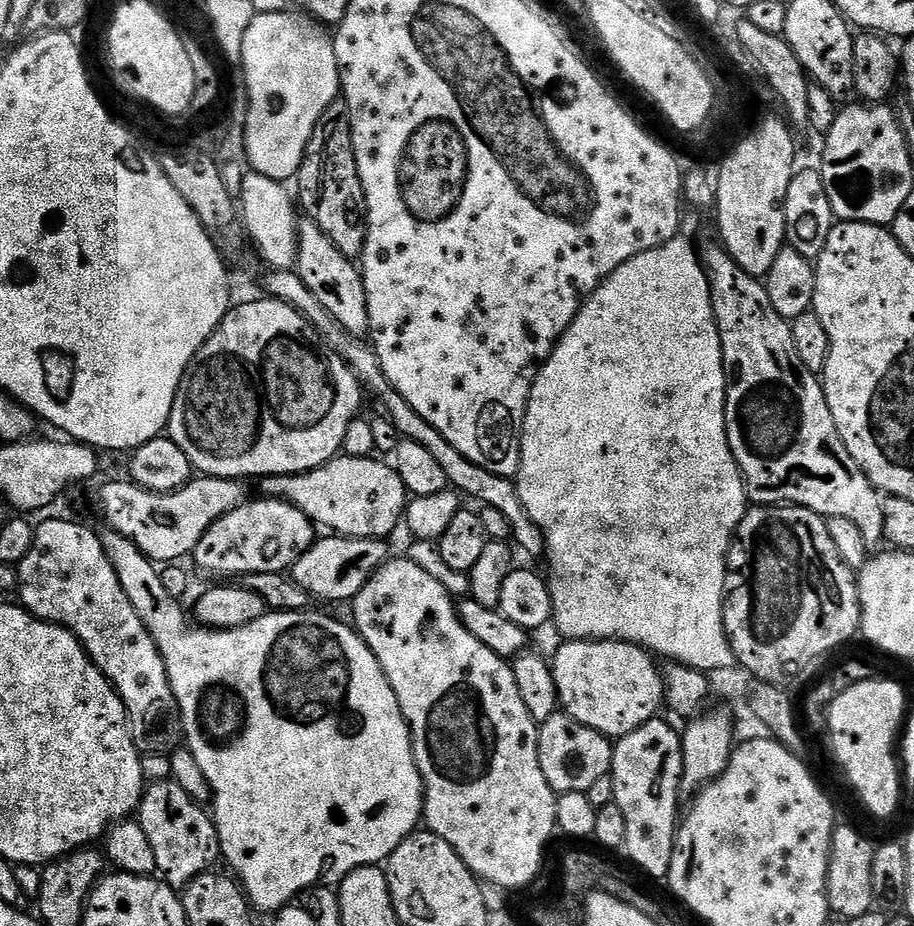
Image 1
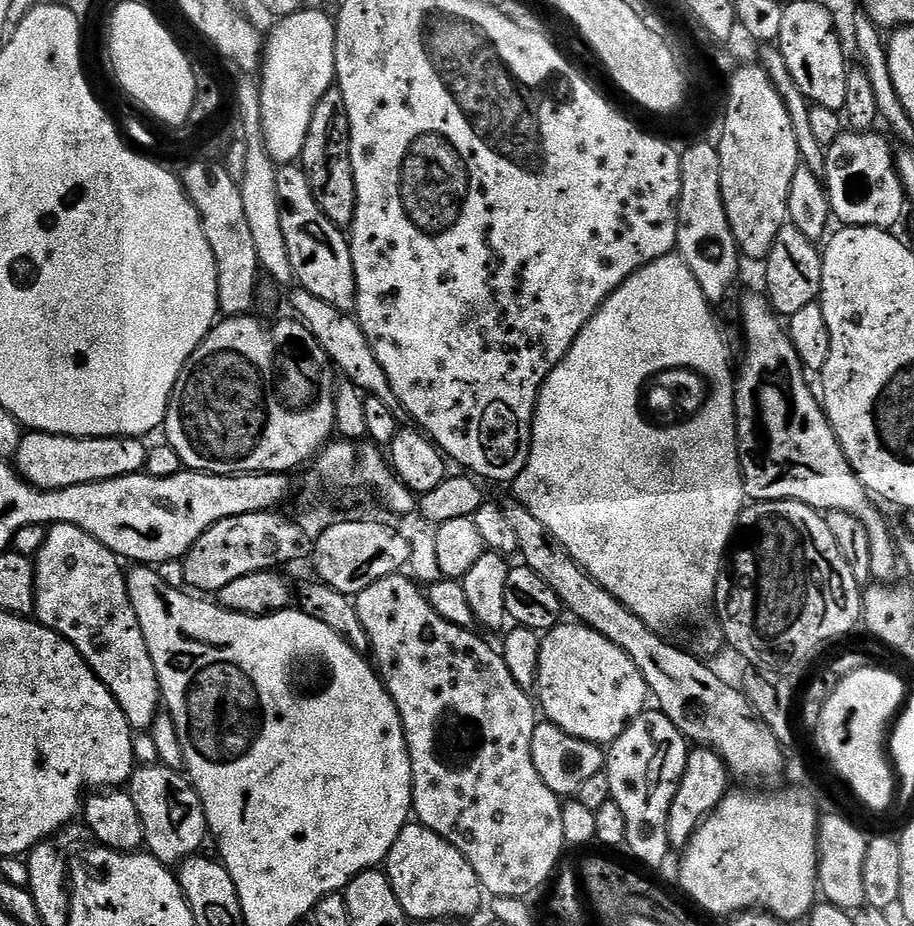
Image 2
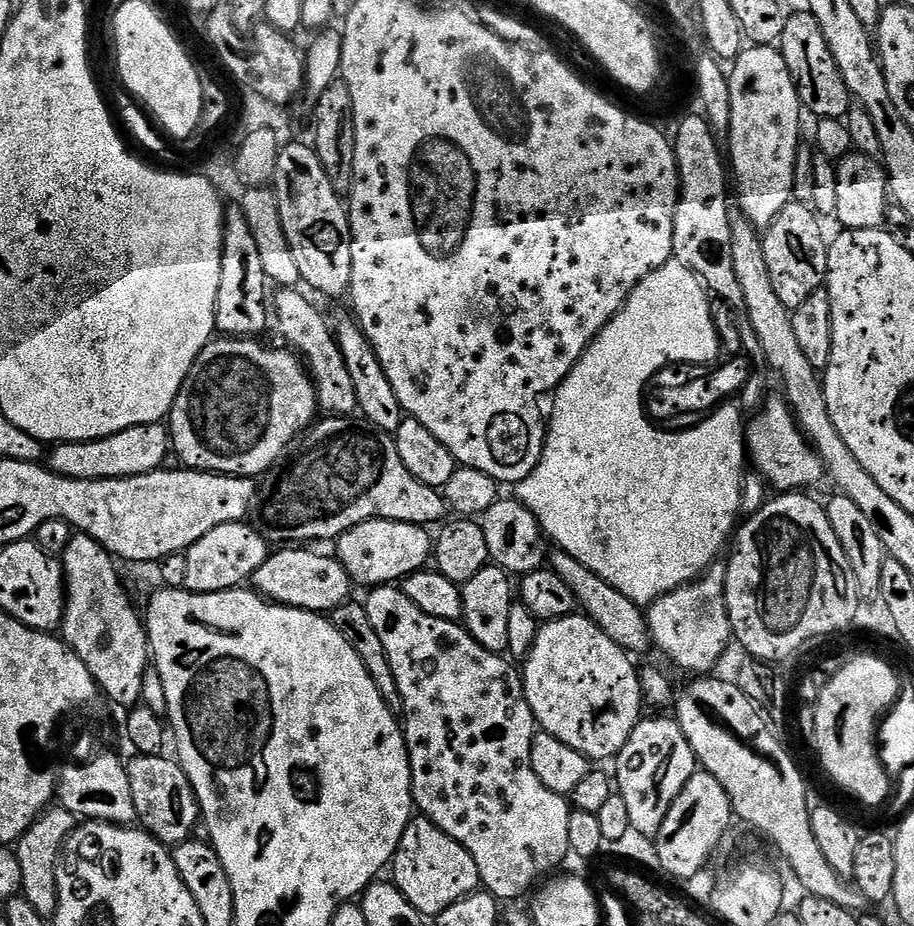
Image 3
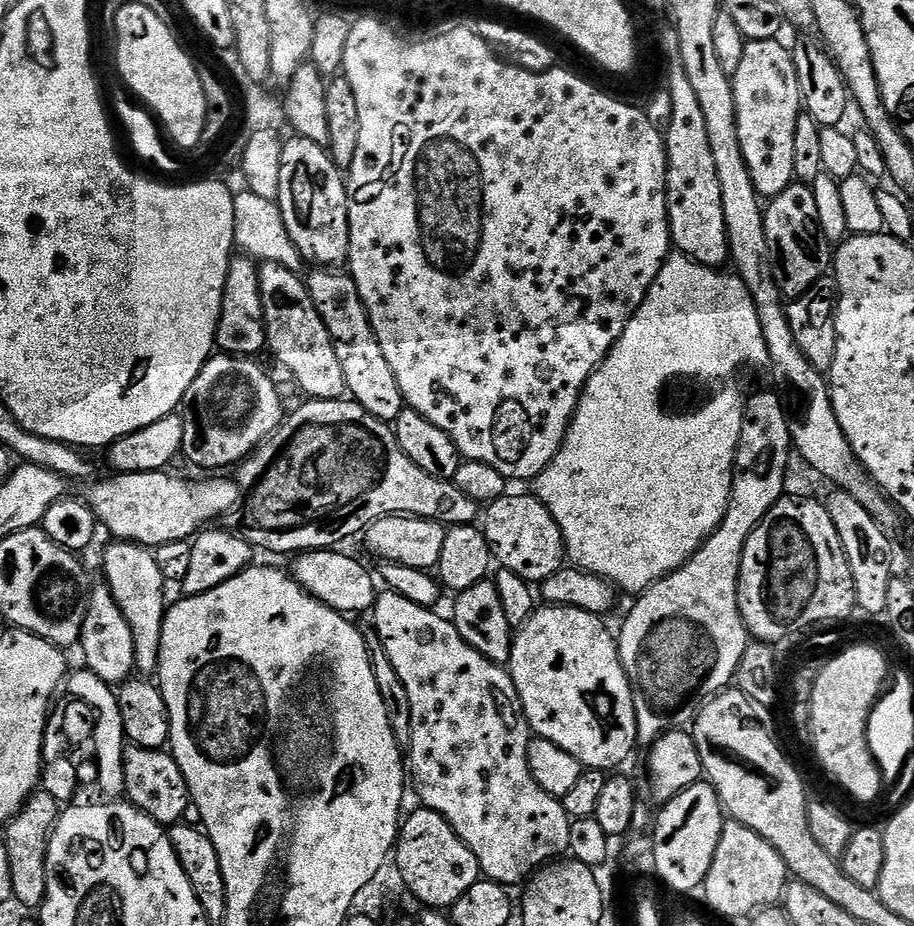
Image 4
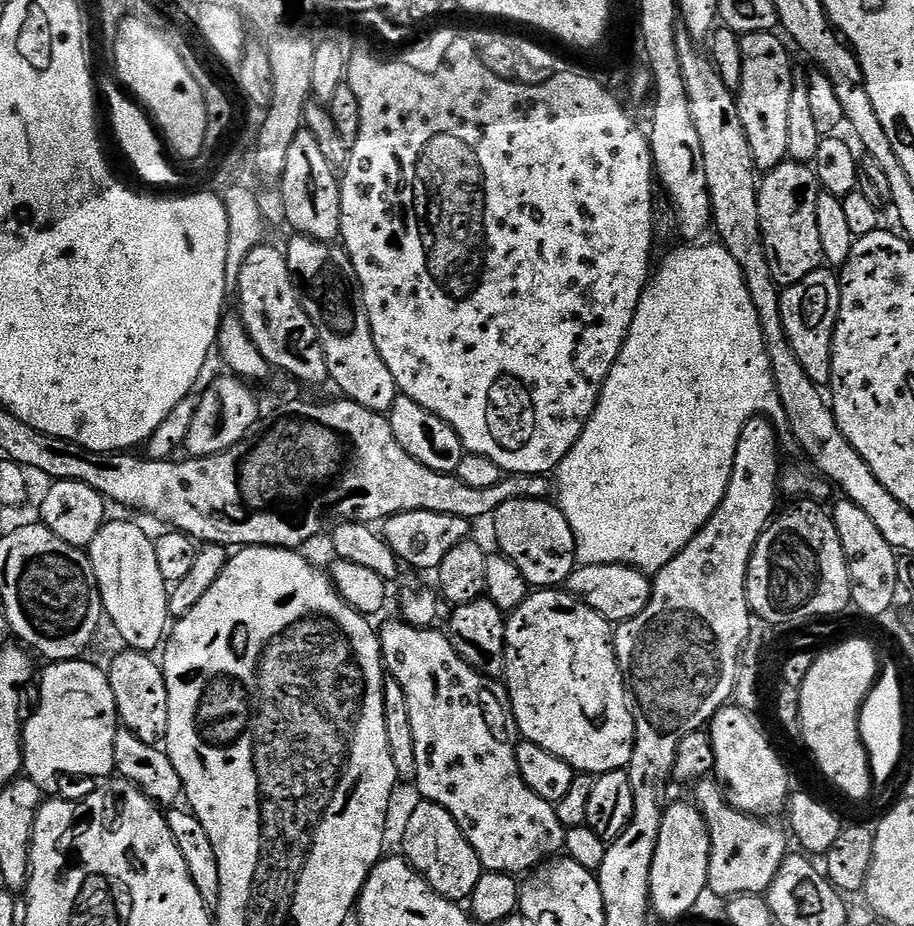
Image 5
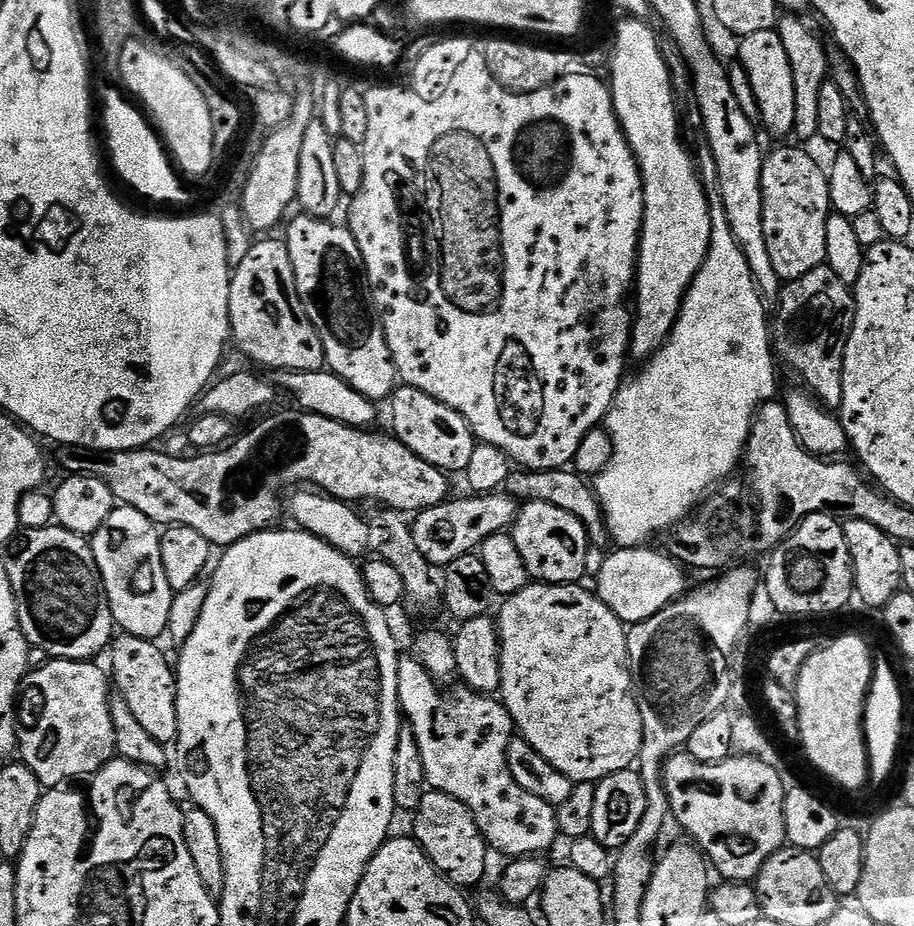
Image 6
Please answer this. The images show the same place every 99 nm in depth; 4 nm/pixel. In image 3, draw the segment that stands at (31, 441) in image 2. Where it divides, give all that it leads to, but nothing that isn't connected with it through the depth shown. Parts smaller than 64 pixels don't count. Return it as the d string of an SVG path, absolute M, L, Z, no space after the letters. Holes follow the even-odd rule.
M163 423L143 424L101 440L70 440L53 448L56 449L47 453L46 464L59 476L75 480L121 480L163 469L164 459L170 454L170 432Z

